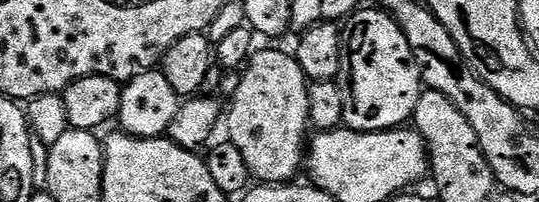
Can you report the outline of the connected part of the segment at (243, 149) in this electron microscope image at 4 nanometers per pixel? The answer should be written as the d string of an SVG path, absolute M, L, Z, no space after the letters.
M261 48L247 61L241 72L240 85L229 96L231 105L225 108L226 139L237 146L245 166L260 185L286 184L298 177L295 175L305 164L305 137L309 132L309 81L290 51Z

